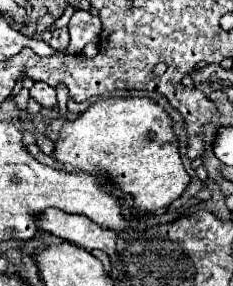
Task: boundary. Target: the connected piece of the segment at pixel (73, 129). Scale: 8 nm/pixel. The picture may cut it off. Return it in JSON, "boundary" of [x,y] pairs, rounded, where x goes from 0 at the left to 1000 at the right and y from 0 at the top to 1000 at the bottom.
{"boundary":[[[476,336],[391,364],[330,420],[262,448],[236,552],[348,601],[451,594],[502,657],[571,685],[571,727],[622,748],[725,720],[820,636],[777,559],[742,420],[648,343]]]}

